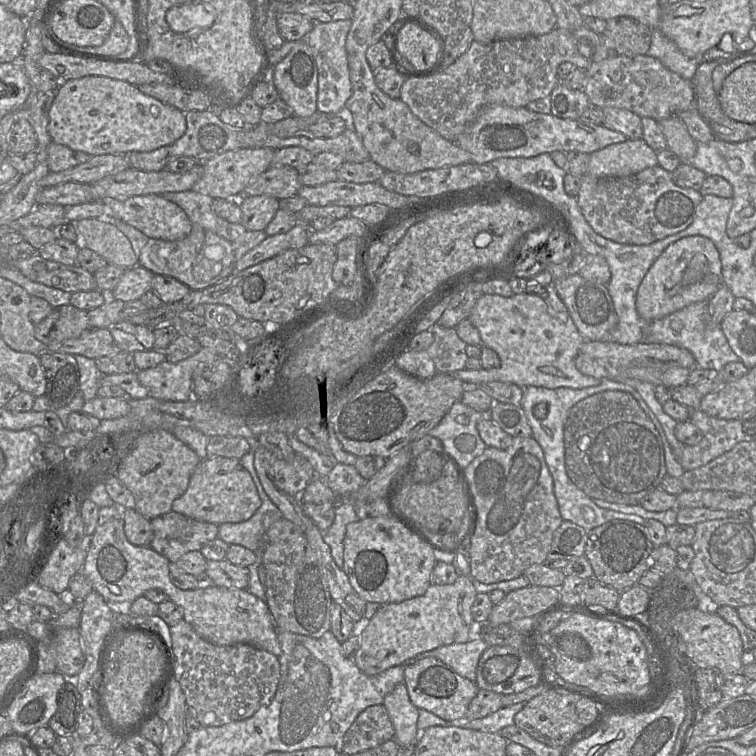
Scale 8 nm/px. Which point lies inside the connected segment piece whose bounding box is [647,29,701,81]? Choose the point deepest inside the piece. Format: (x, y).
(662, 48)

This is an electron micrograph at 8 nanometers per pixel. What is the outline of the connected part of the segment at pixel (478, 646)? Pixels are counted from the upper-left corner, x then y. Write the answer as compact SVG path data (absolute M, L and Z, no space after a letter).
M473 636L465 643L443 645L420 653L414 658L407 660L405 666L426 657L434 657L444 662L460 676L475 682L478 661L488 647L489 645L481 637Z

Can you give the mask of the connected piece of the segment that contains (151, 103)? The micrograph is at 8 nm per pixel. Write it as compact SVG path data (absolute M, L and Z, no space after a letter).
M104 76L60 81L49 110L51 141L90 156L148 152L178 140L186 131L185 113L141 92L138 86Z

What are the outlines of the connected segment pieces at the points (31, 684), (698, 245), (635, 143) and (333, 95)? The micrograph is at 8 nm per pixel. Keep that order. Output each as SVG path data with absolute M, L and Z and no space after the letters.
M61 672L37 673L27 682L6 710L12 729L8 733L30 737L30 734L48 725L57 710L57 695L69 679Z
M704 236L684 237L655 260L643 278L637 294L636 309L647 322L662 319L692 303L709 300L723 284L719 252Z
M627 139L591 153L587 175L627 177L657 165L656 151L643 139Z
M352 19L316 22L307 35L318 71L317 111L326 115L345 115L346 102L352 95L352 85L346 52L346 39Z

